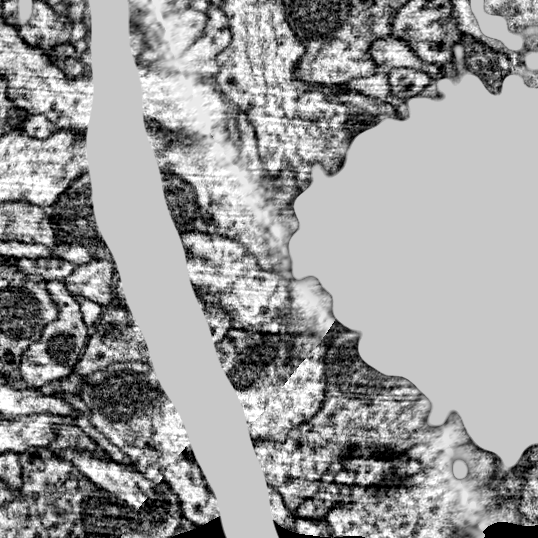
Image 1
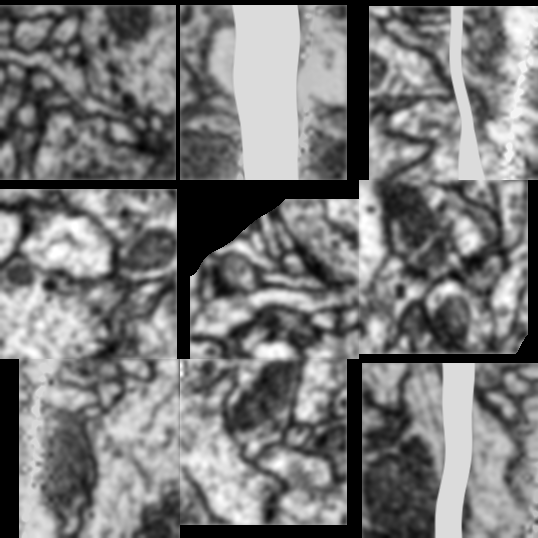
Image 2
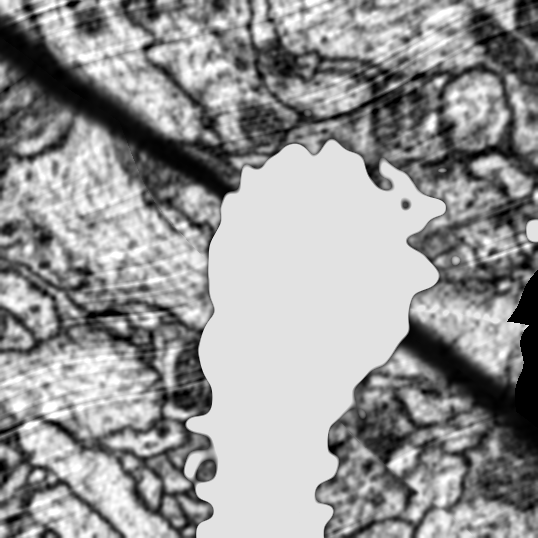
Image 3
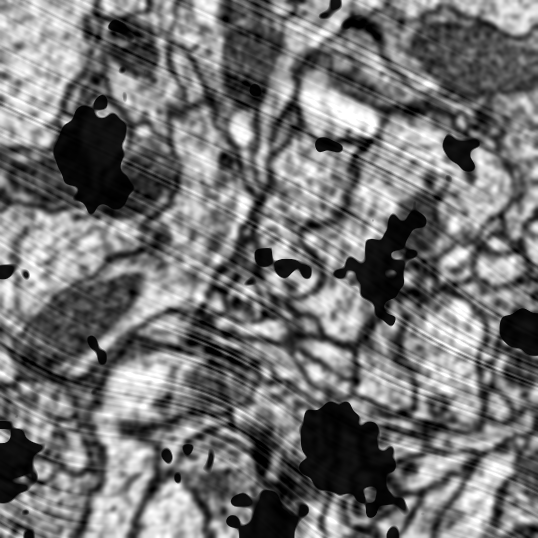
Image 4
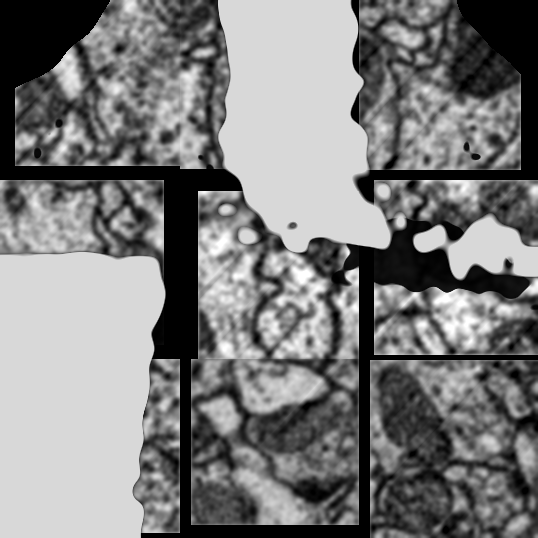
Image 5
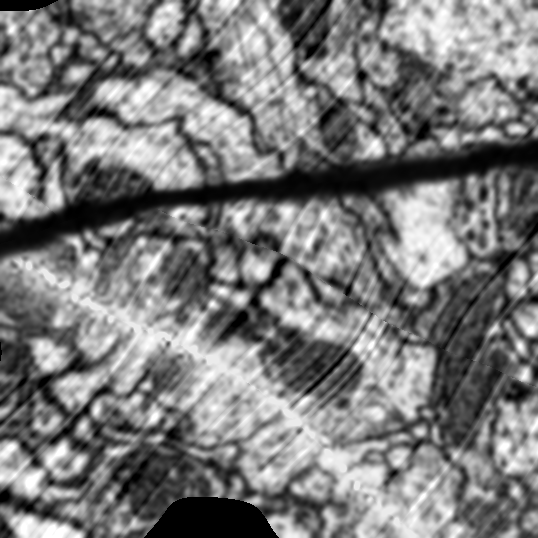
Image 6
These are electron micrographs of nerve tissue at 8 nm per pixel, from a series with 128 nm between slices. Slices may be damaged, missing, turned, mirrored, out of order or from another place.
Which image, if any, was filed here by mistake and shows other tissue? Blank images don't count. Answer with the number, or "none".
none

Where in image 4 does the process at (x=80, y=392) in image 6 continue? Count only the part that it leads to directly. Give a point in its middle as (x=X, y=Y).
(x=379, y=377)

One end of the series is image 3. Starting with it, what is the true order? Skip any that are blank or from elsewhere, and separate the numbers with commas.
3, 5, 4, 2, 6, 1

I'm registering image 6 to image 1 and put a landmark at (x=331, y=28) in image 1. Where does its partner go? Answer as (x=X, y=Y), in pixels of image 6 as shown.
(x=316, y=45)

